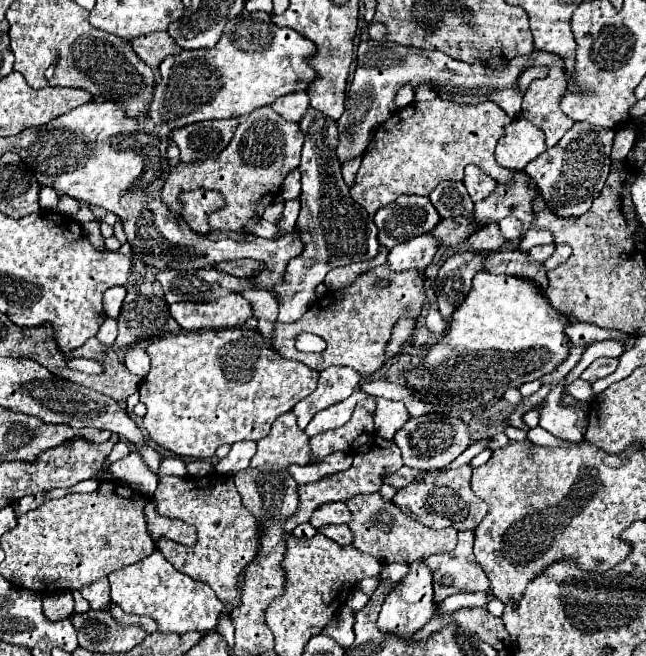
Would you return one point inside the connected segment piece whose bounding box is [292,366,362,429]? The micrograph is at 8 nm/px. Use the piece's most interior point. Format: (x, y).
(335, 383)

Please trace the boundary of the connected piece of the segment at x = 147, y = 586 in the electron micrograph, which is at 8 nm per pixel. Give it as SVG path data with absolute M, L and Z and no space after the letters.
M154 551L142 561L110 573L108 579L110 579L112 605L122 607L124 613L150 615L152 619L158 621L160 625L158 629L164 633L186 633L186 631L210 633L214 631L218 615L224 607L210 587L192 581L188 575L176 571L160 551Z

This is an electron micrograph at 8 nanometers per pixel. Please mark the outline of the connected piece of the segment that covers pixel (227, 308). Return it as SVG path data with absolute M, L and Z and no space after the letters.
M228 293L218 301L204 301L204 303L174 303L170 305L170 313L176 323L186 331L198 329L230 329L242 325L246 319L252 317L250 303L238 295Z

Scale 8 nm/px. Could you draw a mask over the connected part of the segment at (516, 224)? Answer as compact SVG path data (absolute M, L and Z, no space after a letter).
M504 217L502 221L498 221L498 225L506 239L518 239L522 233L522 223L516 217Z

